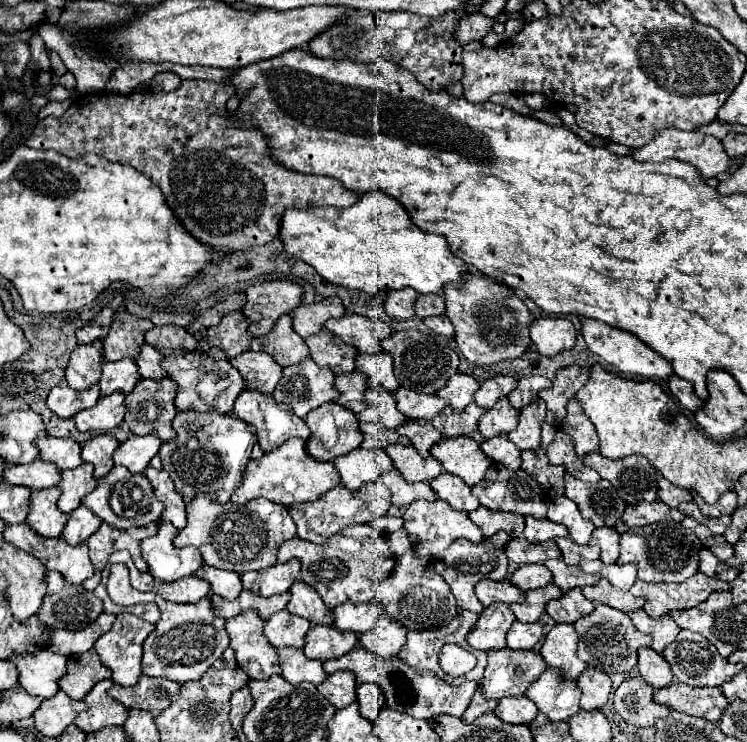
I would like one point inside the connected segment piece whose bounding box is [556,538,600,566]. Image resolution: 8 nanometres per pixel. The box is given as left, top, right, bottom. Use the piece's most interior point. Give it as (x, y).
(572, 553)

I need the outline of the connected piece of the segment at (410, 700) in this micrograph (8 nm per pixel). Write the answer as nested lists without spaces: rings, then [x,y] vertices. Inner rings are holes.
[[[354,648],[352,652],[348,652],[336,660],[326,660],[324,670],[326,670],[326,674],[334,674],[338,670],[352,670],[356,674],[358,684],[376,682],[382,688],[382,692],[386,696],[386,704],[390,708],[410,714],[414,718],[424,718],[424,720],[430,720],[436,714],[462,716],[466,712],[466,708],[470,706],[470,700],[476,692],[474,682],[464,682],[462,686],[450,686],[444,680],[440,680],[434,672],[412,668],[406,662],[402,662],[400,658],[388,658],[388,660],[380,658],[372,652],[368,652],[366,648]]]

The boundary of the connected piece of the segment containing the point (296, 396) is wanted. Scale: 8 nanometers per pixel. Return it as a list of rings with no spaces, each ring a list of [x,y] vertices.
[[[304,358],[302,362],[284,368],[284,376],[272,396],[278,402],[288,404],[296,416],[306,418],[306,414],[316,406],[336,400],[338,392],[334,388],[334,372]]]

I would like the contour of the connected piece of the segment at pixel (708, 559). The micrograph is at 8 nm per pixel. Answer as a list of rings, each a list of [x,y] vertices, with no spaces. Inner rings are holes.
[[[708,548],[700,550],[700,570],[708,576],[718,576],[720,574],[720,560]]]

